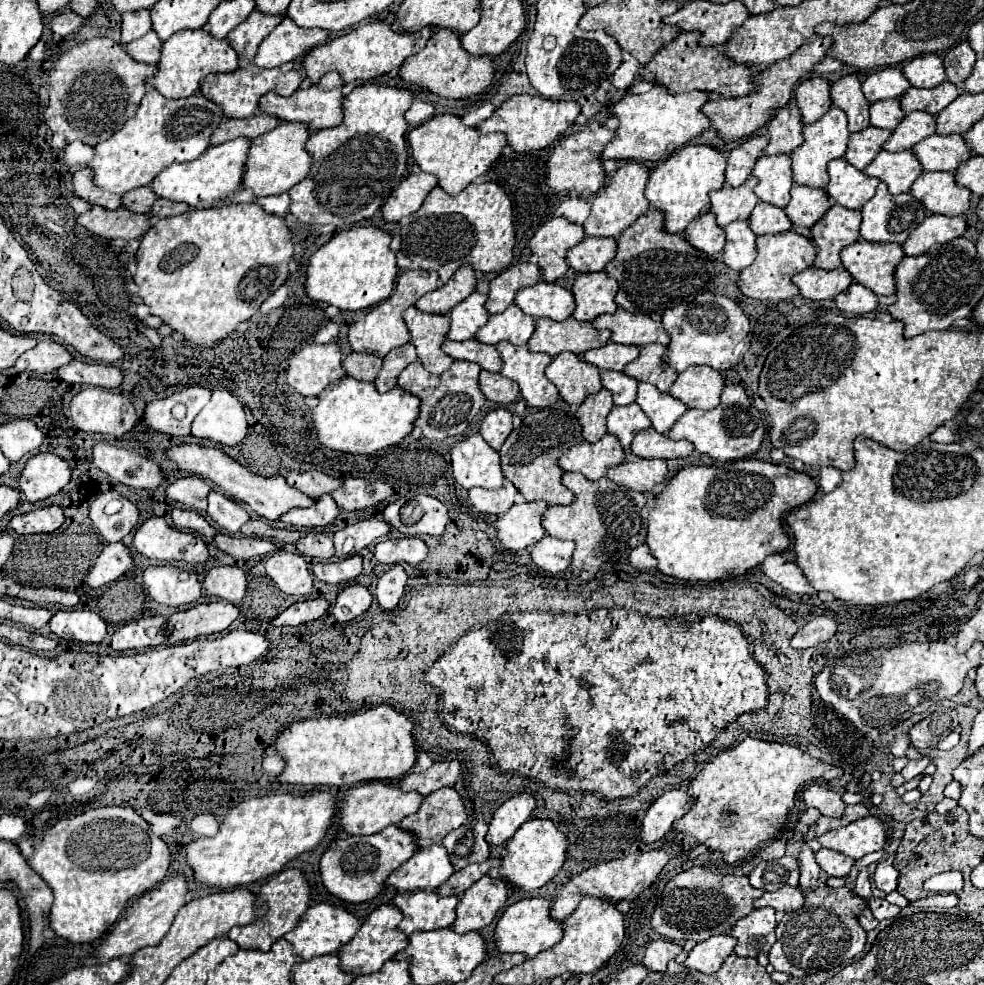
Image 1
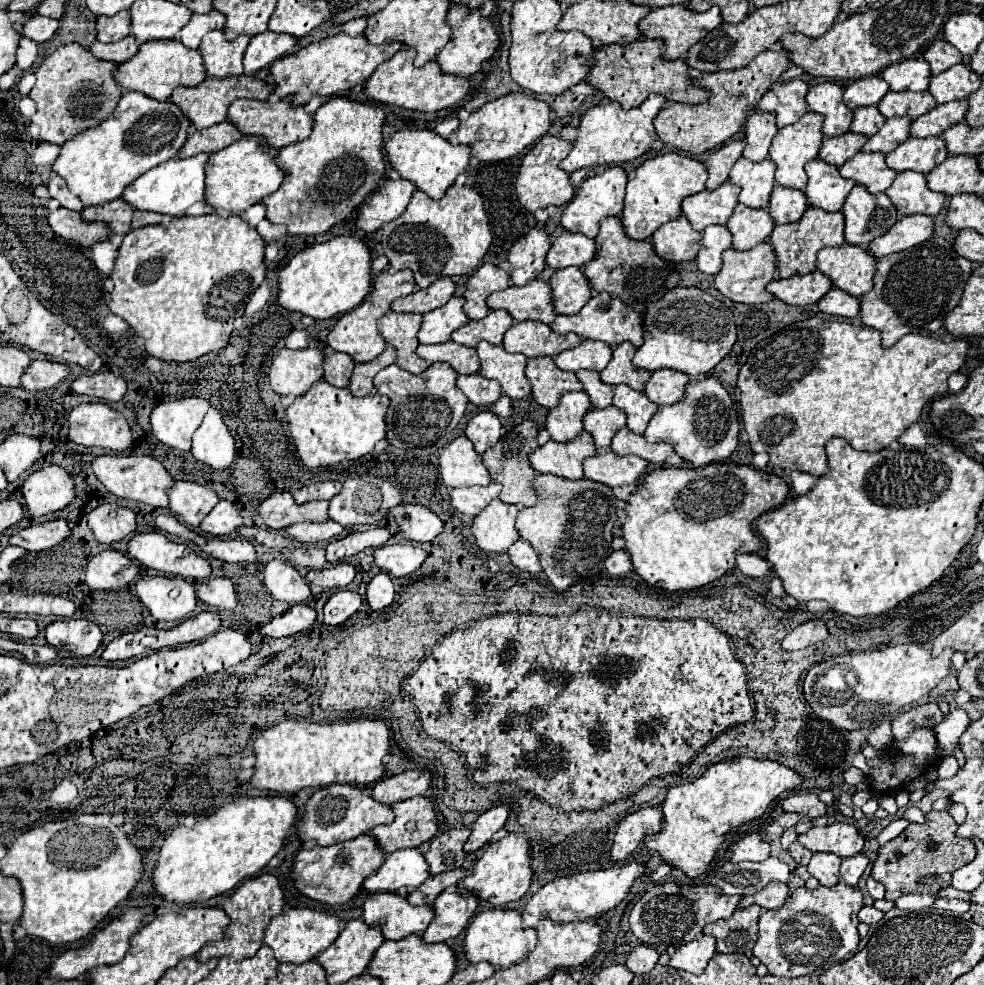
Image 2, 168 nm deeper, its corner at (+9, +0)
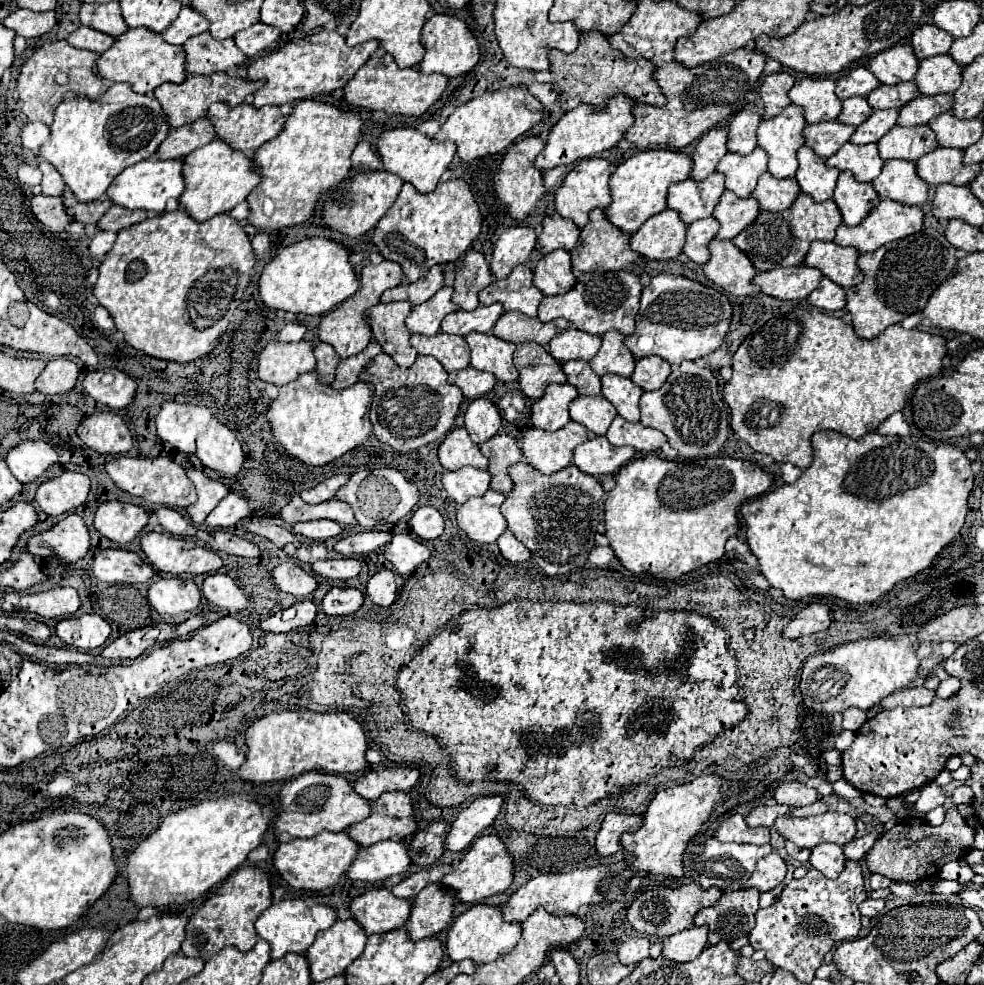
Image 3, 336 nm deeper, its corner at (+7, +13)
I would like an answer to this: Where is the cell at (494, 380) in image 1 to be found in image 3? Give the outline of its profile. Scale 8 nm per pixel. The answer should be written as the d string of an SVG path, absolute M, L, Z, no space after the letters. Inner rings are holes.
M463 368L459 372L451 372L449 378L447 378L449 384L455 384L461 388L463 396L465 398L481 398L485 394L489 394L495 386L495 378L493 374L489 372L481 372L481 370L475 370L475 368Z

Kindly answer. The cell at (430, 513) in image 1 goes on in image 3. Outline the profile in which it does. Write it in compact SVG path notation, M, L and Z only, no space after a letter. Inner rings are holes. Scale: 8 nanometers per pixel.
M421 506L411 518L411 530L423 542L437 540L443 534L443 516L431 506Z

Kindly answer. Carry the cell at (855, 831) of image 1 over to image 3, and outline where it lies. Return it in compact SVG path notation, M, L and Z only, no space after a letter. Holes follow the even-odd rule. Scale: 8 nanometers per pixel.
M787 812L775 820L775 830L785 840L811 850L821 842L851 842L855 836L855 818L841 812L825 812L811 818L789 818Z

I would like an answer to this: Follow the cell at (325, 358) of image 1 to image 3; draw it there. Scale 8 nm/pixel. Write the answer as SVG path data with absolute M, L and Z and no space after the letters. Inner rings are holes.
M269 342L259 354L259 378L263 382L283 386L305 372L315 370L313 346L301 342Z

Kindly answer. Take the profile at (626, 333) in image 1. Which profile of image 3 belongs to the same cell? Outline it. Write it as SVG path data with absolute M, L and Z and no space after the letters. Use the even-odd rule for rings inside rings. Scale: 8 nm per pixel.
M615 270L615 272L583 272L575 286L557 296L545 296L539 304L537 318L541 322L549 322L555 318L565 318L577 330L587 334L605 334L607 330L617 330L623 336L633 334L635 330L635 316L639 312L639 298L641 298L641 278L629 270Z

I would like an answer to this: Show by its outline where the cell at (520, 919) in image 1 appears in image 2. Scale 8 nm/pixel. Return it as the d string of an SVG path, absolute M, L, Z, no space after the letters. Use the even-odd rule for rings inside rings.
M487 909L471 919L465 935L465 955L471 963L489 961L495 967L513 967L521 963L537 945L537 931L523 929L521 913L513 909Z

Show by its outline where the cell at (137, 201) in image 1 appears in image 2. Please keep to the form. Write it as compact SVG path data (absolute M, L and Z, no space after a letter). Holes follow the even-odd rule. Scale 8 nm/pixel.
M113 199L111 203L99 207L85 207L81 215L87 221L105 221L111 227L111 233L125 235L131 229L133 211L135 209L125 199Z

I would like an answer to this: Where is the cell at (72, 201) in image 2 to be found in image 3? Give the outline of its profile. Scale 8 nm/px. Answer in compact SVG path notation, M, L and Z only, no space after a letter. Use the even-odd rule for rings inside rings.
M41 162L39 170L43 172L41 178L41 190L45 196L61 196L61 190L65 188L65 184L61 182L61 176L57 176L57 170L53 170L53 166L49 166L49 162Z

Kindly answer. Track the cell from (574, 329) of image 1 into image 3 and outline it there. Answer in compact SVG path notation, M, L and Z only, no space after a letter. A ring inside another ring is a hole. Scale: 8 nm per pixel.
M505 312L497 324L493 326L493 334L501 340L509 340L513 344L521 342L537 342L541 346L549 344L553 336L563 332L569 326L567 320L557 318L551 322L541 322L539 318L525 316L521 312Z

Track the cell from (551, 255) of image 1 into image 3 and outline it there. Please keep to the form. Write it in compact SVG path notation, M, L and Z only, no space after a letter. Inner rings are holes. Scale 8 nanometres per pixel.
M513 226L507 228L501 238L497 238L493 246L493 258L489 262L489 268L497 280L505 278L515 266L523 264L533 246L535 246L537 234L533 228L527 226Z

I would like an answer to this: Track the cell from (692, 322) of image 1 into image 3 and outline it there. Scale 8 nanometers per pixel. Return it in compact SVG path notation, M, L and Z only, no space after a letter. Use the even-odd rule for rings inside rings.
M657 274L643 288L637 330L625 338L625 346L635 358L659 356L675 366L683 360L699 360L721 346L729 330L731 316L733 308L723 292L683 276Z

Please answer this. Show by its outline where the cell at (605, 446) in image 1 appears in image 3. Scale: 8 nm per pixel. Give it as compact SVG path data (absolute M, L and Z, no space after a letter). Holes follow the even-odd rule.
M571 420L555 432L539 428L525 430L521 438L521 452L529 466L543 474L553 474L573 462L573 448L585 440L587 430Z

